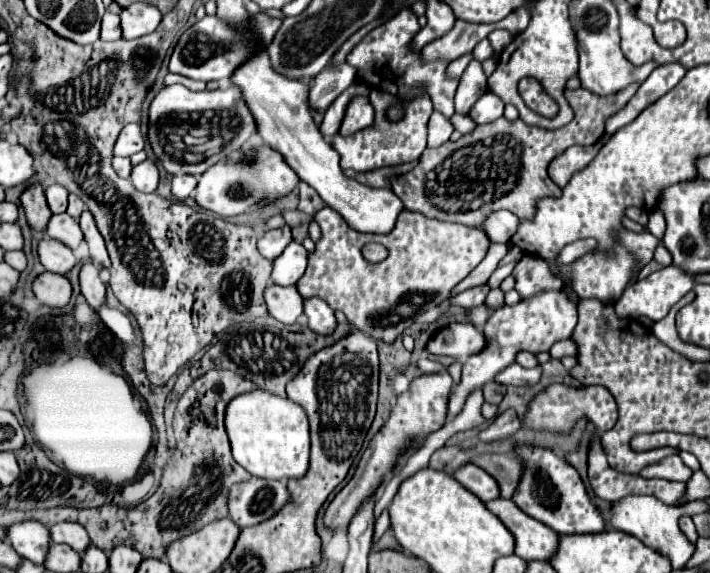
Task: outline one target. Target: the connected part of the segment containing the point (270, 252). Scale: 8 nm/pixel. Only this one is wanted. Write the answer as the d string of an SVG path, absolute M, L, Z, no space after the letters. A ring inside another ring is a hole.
M285 225L283 229L269 229L269 231L265 231L265 235L257 243L257 249L259 249L259 253L265 259L275 261L275 257L279 257L291 241L293 241L291 239L291 229Z

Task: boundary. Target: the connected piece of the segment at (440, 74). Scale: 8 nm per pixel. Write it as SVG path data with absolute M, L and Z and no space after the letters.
M405 7L395 17L391 17L391 21L387 21L385 25L379 25L373 31L369 31L353 47L353 51L347 55L347 63L357 69L359 79L365 81L369 87L389 91L389 93L399 95L399 97L411 97L423 85L429 91L433 107L437 111L441 111L445 117L453 117L455 115L453 95L455 95L457 79L447 79L445 77L447 63L437 61L437 63L431 63L431 65L423 65L419 53L413 53L409 49L409 43L411 43L411 39L417 31L419 31L417 15L413 13L411 7Z

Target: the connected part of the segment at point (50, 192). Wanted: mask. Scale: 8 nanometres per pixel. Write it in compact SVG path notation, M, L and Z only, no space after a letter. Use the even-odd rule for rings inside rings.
M53 183L53 185L47 187L45 195L47 195L49 209L51 209L53 213L63 213L63 211L67 211L67 189L65 189L65 187Z

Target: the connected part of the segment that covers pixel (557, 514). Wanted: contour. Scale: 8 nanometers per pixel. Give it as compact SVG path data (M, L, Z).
M521 447L517 449L517 455L525 463L525 473L513 501L525 513L549 525L559 535L595 535L607 531L607 521L603 519L603 513L587 497L587 489L579 473L571 465L559 459L553 451L537 447Z

